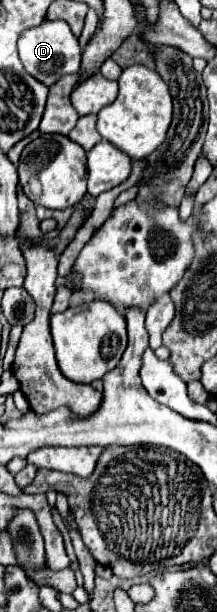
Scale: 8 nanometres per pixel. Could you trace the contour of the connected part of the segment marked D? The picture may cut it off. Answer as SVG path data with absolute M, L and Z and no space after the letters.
M44 20L40 26L24 30L18 38L18 52L24 68L46 86L54 84L58 78L66 74L78 72L82 58L78 38L72 34L70 26L64 20Z

